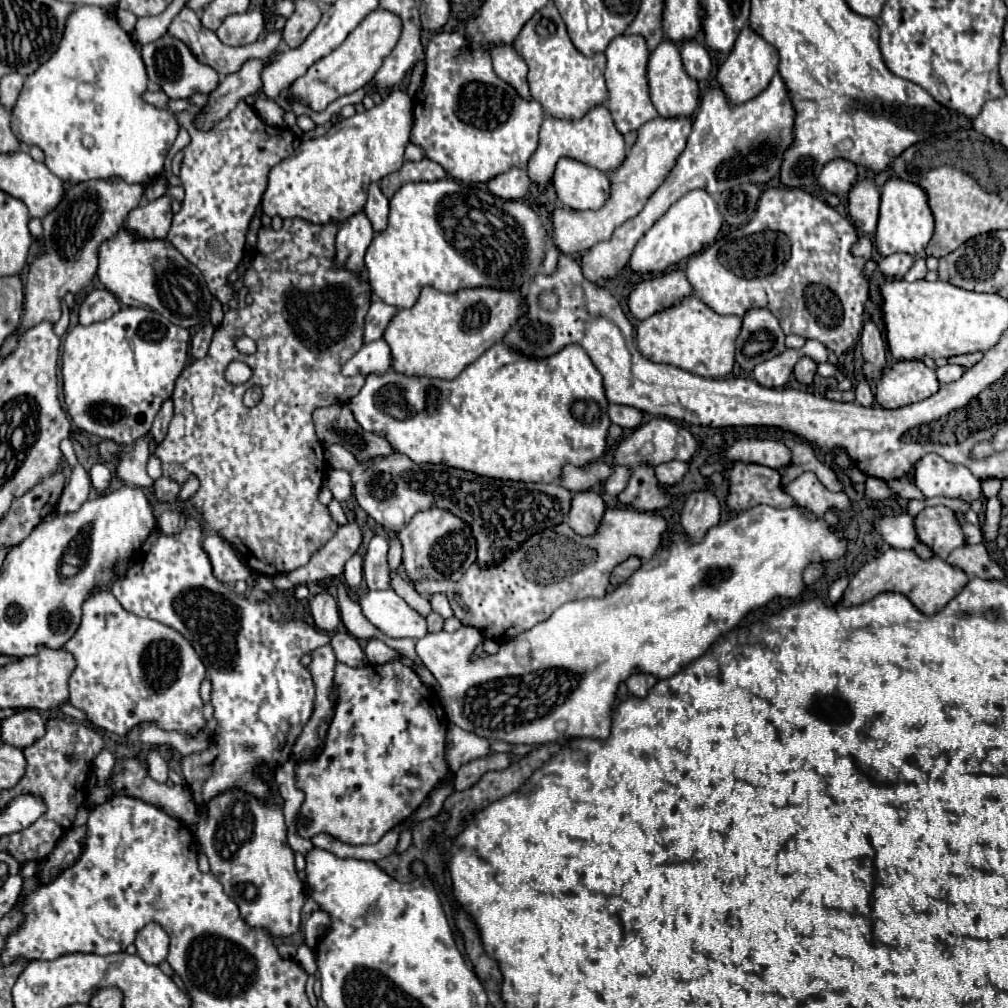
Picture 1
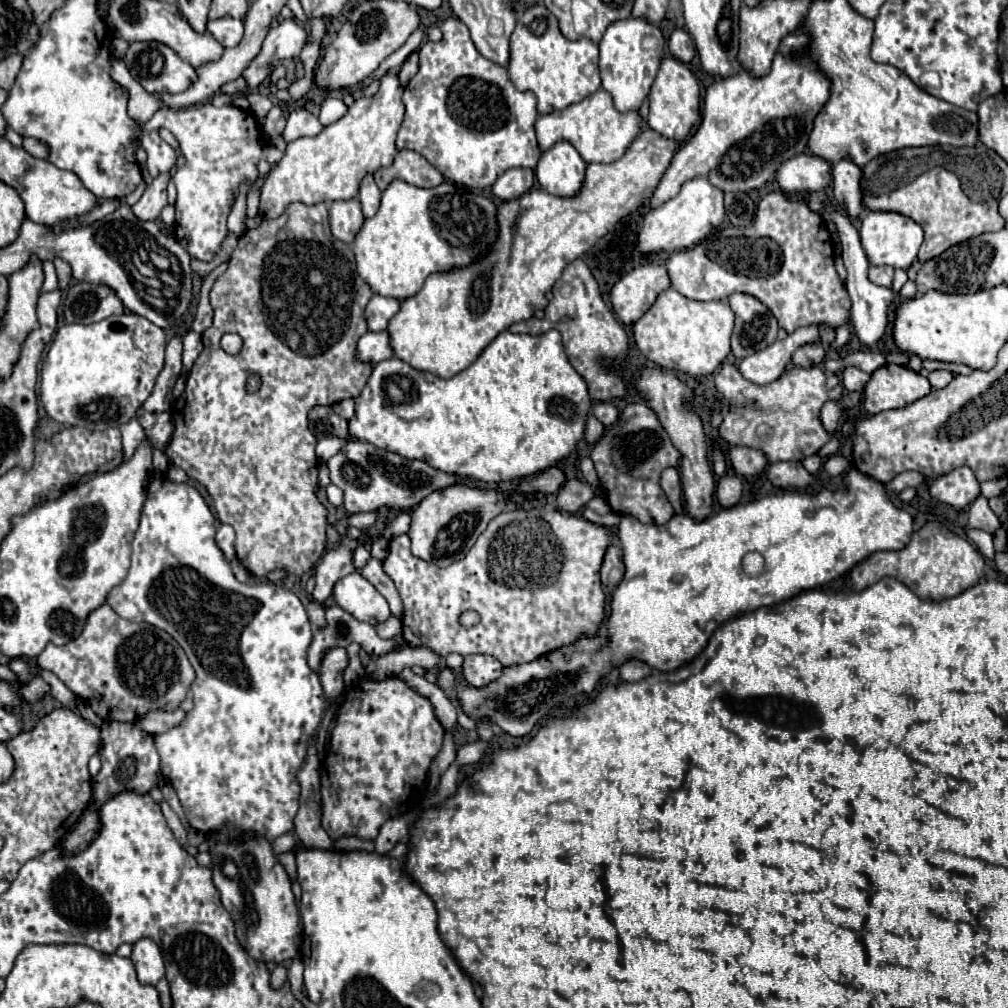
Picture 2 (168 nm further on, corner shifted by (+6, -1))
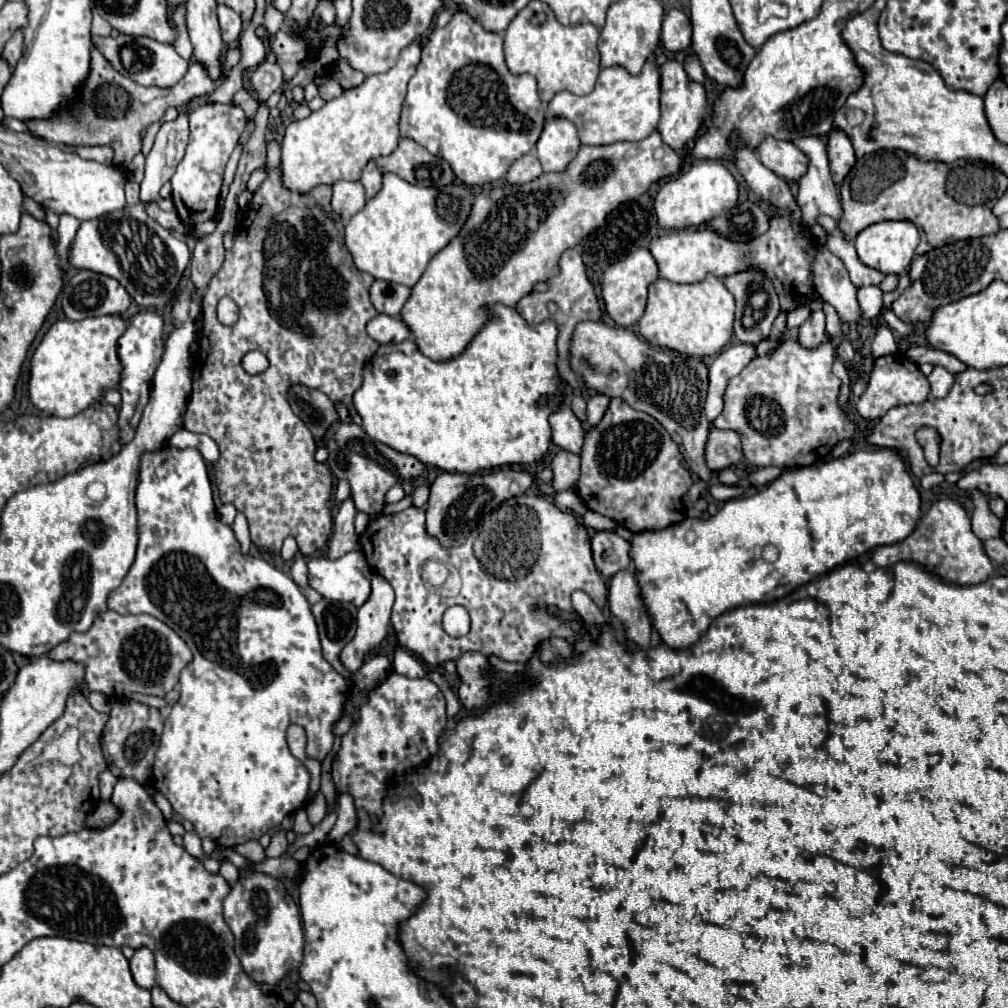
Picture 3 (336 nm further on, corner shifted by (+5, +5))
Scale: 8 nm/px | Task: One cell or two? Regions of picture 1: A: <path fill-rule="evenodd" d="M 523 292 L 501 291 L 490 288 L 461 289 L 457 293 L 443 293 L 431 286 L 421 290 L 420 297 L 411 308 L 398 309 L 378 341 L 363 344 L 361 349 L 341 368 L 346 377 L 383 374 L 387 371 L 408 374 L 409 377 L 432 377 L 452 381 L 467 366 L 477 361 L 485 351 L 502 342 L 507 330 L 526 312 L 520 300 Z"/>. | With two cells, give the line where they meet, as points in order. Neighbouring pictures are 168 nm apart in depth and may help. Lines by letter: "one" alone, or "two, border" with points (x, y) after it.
A: two, border (383, 338), (390, 352), (390, 366), (392, 369)

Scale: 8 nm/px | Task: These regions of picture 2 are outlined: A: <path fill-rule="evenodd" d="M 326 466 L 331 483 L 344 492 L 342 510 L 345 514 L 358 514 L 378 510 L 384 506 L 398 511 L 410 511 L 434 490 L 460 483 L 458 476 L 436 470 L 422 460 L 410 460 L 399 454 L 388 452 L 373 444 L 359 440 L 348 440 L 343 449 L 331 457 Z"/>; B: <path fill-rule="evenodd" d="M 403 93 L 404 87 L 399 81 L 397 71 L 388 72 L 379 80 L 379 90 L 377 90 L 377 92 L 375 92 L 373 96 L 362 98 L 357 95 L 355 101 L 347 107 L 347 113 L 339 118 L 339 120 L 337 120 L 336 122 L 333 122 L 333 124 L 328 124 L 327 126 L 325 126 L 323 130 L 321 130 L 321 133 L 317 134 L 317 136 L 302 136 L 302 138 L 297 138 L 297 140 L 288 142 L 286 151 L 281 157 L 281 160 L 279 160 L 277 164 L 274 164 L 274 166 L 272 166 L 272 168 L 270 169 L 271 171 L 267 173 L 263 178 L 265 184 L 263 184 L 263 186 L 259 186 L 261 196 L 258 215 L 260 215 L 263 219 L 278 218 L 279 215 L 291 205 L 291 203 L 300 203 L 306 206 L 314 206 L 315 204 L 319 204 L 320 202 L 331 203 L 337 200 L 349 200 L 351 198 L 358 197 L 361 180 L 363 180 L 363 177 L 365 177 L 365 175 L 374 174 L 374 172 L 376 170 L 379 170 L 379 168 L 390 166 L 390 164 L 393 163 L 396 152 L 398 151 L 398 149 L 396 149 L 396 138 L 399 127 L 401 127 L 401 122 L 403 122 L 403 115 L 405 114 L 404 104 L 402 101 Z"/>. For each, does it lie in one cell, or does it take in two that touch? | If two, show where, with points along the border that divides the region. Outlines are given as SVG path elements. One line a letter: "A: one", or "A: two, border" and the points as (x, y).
A: one
B: one

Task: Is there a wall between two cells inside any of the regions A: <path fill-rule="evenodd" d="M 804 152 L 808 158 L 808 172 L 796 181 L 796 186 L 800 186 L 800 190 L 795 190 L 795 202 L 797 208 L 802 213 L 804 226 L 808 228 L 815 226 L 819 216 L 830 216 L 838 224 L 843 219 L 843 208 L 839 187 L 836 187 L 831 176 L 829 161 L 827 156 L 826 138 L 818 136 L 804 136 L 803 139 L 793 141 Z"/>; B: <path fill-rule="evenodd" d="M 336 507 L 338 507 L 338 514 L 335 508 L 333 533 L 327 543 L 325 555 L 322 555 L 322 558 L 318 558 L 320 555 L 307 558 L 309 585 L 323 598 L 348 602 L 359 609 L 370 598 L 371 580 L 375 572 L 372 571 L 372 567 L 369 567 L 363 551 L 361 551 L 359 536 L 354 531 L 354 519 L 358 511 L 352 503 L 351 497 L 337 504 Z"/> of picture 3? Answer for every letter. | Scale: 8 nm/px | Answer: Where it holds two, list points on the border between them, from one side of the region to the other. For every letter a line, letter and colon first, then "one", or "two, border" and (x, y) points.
A: one
B: two, border (360, 551), (347, 551), (336, 559), (330, 559), (325, 554)

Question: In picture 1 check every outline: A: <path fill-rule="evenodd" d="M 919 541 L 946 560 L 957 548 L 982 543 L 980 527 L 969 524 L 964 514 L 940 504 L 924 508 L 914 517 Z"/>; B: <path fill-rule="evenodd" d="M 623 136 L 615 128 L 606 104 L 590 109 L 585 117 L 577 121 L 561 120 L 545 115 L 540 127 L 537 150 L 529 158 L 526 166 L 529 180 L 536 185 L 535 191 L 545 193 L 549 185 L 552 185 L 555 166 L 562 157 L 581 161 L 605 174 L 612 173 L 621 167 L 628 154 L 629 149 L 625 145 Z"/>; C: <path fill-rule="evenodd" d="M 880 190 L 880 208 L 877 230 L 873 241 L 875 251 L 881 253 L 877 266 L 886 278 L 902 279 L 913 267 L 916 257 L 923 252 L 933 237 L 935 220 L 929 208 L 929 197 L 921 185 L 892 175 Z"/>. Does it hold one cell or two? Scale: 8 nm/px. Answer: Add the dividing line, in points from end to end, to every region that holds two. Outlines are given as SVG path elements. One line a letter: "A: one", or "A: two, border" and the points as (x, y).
A: two, border (955, 512), (954, 515), (960, 522), (966, 543)
B: one
C: two, border (916, 256), (908, 252), (893, 252), (881, 258)

